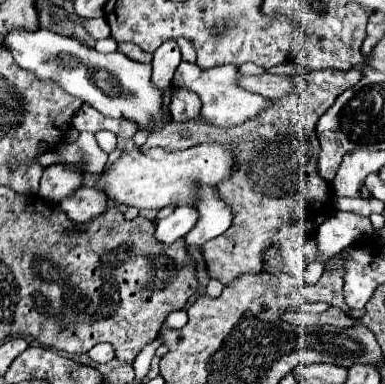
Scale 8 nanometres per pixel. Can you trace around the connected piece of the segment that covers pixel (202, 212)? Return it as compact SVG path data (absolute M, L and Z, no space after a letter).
M201 188L197 210L199 210L199 222L185 236L187 244L191 246L203 246L205 242L217 238L231 226L233 220L231 208L217 196L213 188L211 190Z

